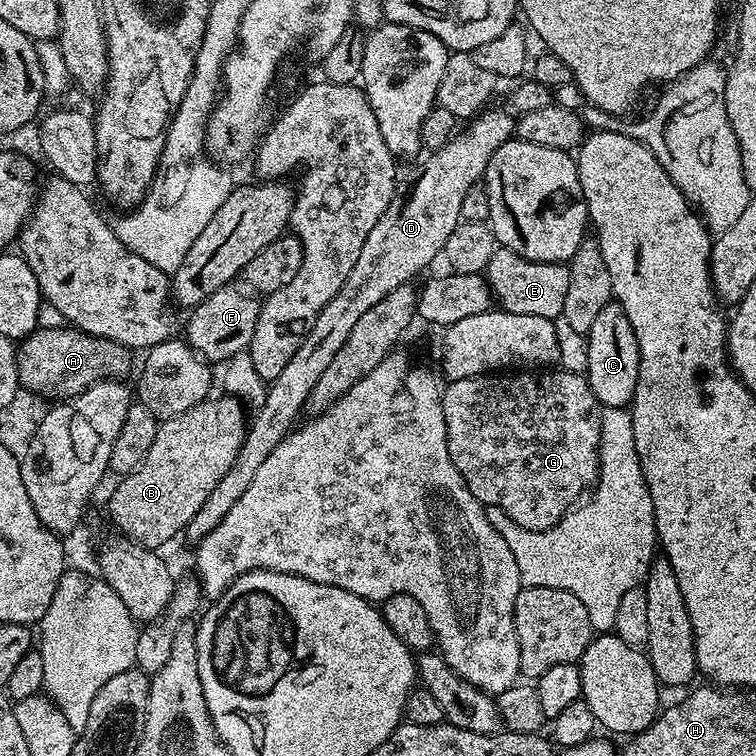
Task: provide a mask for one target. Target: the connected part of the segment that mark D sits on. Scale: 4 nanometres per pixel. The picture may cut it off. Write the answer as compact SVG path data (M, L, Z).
M495 106L480 113L467 125L468 132L457 131L446 146L435 149L432 156L424 164L424 169L416 176L416 181L408 188L408 193L398 194L390 202L386 214L378 218L374 230L362 245L362 254L358 254L358 262L354 262L354 270L350 270L350 278L342 282L342 290L322 306L318 318L314 318L314 326L304 336L303 342L294 350L294 358L282 366L282 374L267 385L266 398L255 409L256 417L251 417L244 433L244 441L240 447L238 458L232 469L214 486L214 490L202 502L202 510L188 523L186 536L192 542L198 542L226 514L230 506L246 494L250 482L254 482L254 474L258 474L262 462L270 458L274 446L282 442L288 433L297 427L304 412L304 403L308 395L318 386L318 378L322 378L322 370L334 362L334 354L342 350L350 330L358 323L358 318L370 310L370 306L382 302L390 290L398 290L398 286L415 281L415 276L423 268L431 266L443 253L446 238L454 234L461 224L460 211L462 198L466 198L466 190L470 186L481 183L490 158L494 158L494 150L506 141L513 139L516 130L516 120L511 111L503 112Z

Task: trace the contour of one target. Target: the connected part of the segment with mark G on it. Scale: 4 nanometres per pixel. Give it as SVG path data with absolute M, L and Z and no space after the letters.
M512 370L507 374L471 376L470 378L451 381L443 389L442 406L446 418L446 446L450 450L450 462L454 462L458 474L462 474L470 494L474 494L474 498L478 498L478 502L482 505L498 506L502 510L506 510L508 517L514 522L518 522L518 526L539 532L554 526L566 513L577 507L581 497L595 485L600 473L600 417L602 406L598 402L598 398L594 398L594 390L590 390L587 375L563 370Z

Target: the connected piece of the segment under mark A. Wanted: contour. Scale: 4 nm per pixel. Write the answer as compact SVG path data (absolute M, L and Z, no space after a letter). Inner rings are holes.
M37 327L19 341L16 350L20 383L25 389L40 396L67 398L77 396L99 380L127 377L132 368L133 349L119 344L117 340L107 340L101 336L91 336L78 328Z

